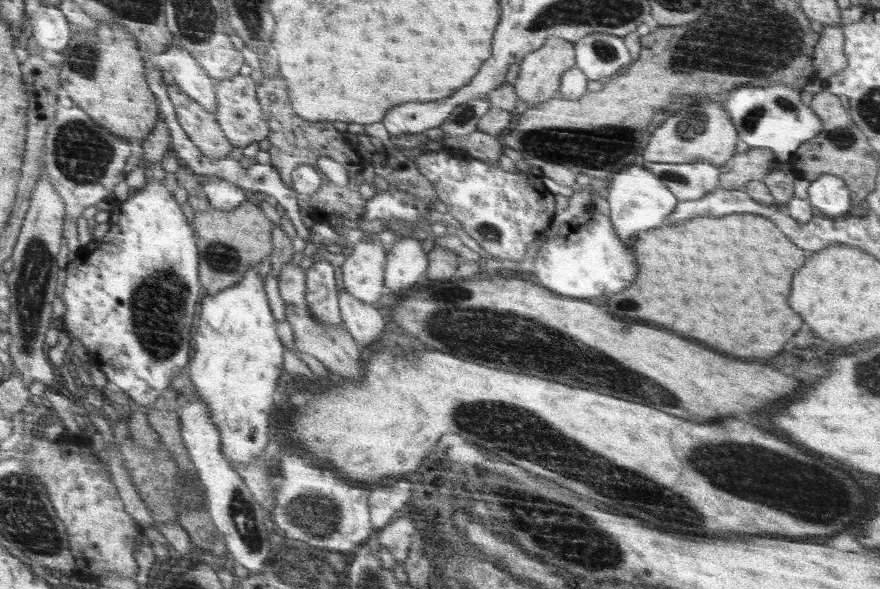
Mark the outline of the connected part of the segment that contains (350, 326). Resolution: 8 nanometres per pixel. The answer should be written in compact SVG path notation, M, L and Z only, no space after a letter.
M346 290L339 293L341 316L343 326L362 348L374 345L374 342L382 336L384 320L378 314L377 306L364 303L356 297L350 296Z

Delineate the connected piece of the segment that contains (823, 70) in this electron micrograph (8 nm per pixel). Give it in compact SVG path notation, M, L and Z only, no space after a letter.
M841 24L823 28L820 38L813 48L814 79L818 78L825 83L828 78L840 74L840 71L846 68L844 41Z

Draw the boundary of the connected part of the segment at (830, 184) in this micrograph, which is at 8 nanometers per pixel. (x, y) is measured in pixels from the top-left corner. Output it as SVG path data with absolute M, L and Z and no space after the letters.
M819 176L810 183L808 196L815 212L826 217L840 216L852 208L851 192L839 176Z

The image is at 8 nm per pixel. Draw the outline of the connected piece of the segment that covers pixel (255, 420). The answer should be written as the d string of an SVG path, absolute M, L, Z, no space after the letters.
M258 269L246 272L242 283L202 300L200 320L196 322L194 359L190 362L192 386L219 430L221 452L230 462L240 464L254 462L264 448L270 448L268 416L274 406L272 398L284 356L264 284L256 272Z

